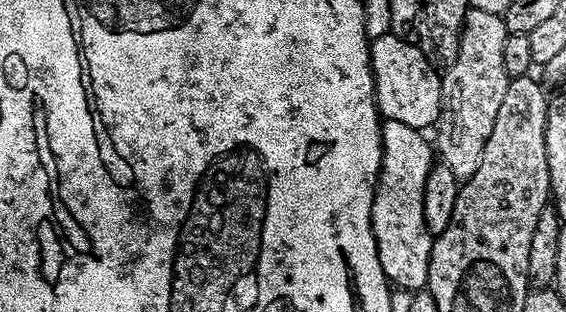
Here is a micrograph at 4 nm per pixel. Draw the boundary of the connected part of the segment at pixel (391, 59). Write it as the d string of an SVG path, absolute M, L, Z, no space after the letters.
M388 31L371 41L370 62L376 109L384 120L406 122L406 126L421 130L431 129L439 121L441 73L422 54L419 43Z

